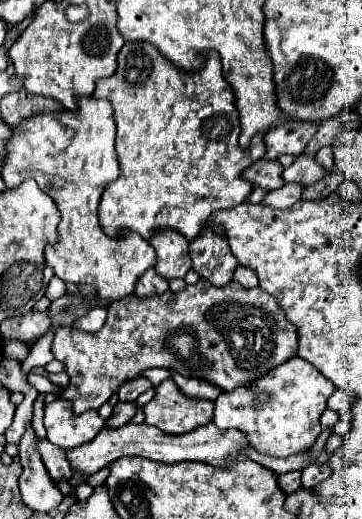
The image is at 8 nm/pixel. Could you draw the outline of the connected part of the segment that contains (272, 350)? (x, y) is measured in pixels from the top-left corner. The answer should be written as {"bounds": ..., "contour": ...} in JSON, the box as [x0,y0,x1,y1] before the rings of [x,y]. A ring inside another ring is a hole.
{"bounds":[50,278,298,414],"contour":[[[200,278],[194,286],[186,286],[180,292],[166,290],[164,294],[152,298],[128,294],[122,300],[110,302],[108,320],[102,330],[90,334],[76,328],[60,328],[54,332],[50,350],[54,358],[64,364],[66,374],[70,376],[70,384],[60,396],[72,400],[74,412],[82,414],[86,410],[98,410],[114,392],[118,392],[124,380],[128,382],[138,378],[148,368],[172,368],[184,376],[208,380],[220,390],[230,392],[238,386],[246,386],[248,382],[264,376],[278,364],[296,356],[298,334],[296,326],[286,320],[286,314],[278,306],[276,298],[266,294],[260,286],[244,288],[238,282],[230,282],[228,286],[216,288]]]}

